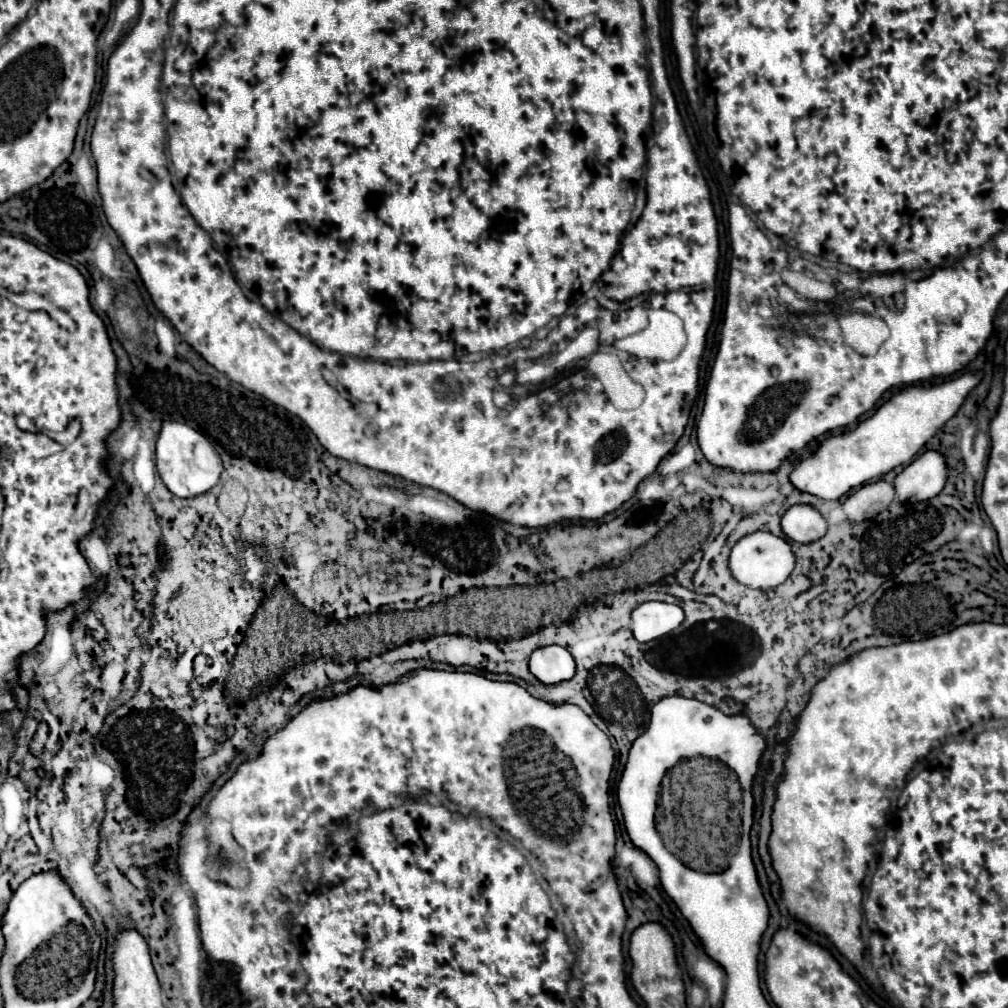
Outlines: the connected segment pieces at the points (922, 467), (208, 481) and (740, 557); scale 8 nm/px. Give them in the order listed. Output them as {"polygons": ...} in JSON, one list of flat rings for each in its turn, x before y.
{"polygons":[[[927,450,895,478,895,492,901,502,923,502,935,498,943,490,945,480,947,456]],[[165,422,157,438,157,470,165,486,179,498,195,498,207,494,223,472,223,462,213,444,197,430,181,422]],[[753,532,753,534,747,534,743,536,731,550,731,556,729,556,729,568,733,572,733,576,751,586,751,588,759,588,759,590,767,590,767,588,775,588,779,586,781,582,785,582,785,578,793,572,795,568,795,552,791,550,791,544,781,538,781,536,775,536,771,532]]]}

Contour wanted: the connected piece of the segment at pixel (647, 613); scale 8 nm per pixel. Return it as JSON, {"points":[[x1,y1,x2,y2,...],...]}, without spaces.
{"points":[[645,602,633,610,631,618,633,618,633,636,639,642,651,642,677,630,685,620,685,612,677,604]]}

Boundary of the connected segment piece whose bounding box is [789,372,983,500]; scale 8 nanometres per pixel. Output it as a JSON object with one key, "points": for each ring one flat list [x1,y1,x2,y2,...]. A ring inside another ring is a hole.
{"points":[[971,372,937,386,909,386,899,390,879,406,873,416,861,420,853,430,825,438,811,456,801,458,789,474,791,484,817,498,839,500,851,488,877,480,895,466,911,462,925,442,959,410,965,396,981,382,981,376,983,372]]}

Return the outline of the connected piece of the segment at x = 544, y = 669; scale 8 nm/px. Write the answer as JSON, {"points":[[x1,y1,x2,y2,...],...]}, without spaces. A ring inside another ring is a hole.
{"points":[[543,646,533,650,529,670,543,684,557,684,563,680,571,680,575,674,573,656,563,646]]}

